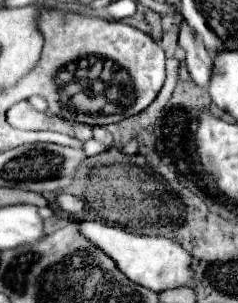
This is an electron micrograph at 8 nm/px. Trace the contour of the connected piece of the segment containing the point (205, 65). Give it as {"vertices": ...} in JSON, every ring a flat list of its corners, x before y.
{"vertices":[[186,21,180,23,180,47,186,51,186,67,190,71,190,77,196,85,208,85,210,81,210,69,212,69,212,55,206,51,204,43,196,37,190,25]]}

